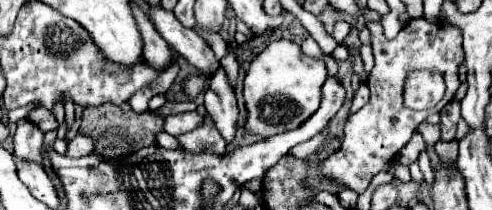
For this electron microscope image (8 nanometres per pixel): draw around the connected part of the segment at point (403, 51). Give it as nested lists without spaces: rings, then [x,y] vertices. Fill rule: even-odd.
[[[411,19],[395,39],[387,41],[381,29],[381,23],[369,21],[367,23],[371,31],[371,45],[373,45],[373,55],[375,55],[375,67],[367,79],[367,85],[371,89],[371,99],[367,105],[363,105],[355,115],[349,117],[345,125],[345,141],[339,151],[335,151],[325,167],[323,175],[329,179],[339,179],[343,185],[351,187],[357,193],[363,193],[373,179],[381,171],[381,167],[399,153],[399,149],[411,139],[413,131],[417,129],[419,123],[425,121],[427,115],[439,113],[455,95],[459,89],[459,63],[463,61],[463,49],[461,49],[461,33],[449,23],[437,21],[429,23],[425,19]],[[413,69],[429,69],[437,71],[443,75],[447,91],[441,99],[441,105],[437,105],[431,111],[411,111],[403,105],[403,87],[405,87],[405,77]]]

